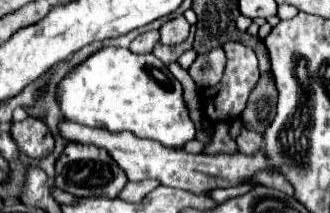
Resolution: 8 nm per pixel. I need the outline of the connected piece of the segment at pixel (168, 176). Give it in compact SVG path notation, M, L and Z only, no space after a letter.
M61 119L57 123L59 135L67 141L79 141L79 143L93 143L97 147L103 147L115 161L117 165L127 173L129 181L143 181L143 179L159 179L167 187L175 189L185 189L195 195L201 195L207 189L217 189L217 187L233 187L239 185L245 177L251 177L259 169L269 169L263 151L255 153L253 157L235 153L235 155L193 155L183 149L169 149L163 147L161 143L155 143L151 139L141 139L137 135L131 135L129 131L121 133L111 133L107 129L99 127L87 127L81 123L73 123L69 119Z

